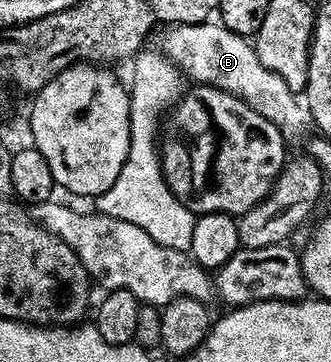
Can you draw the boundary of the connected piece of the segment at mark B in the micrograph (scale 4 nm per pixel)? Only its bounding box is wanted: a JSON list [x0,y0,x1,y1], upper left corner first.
[158,23,306,139]

